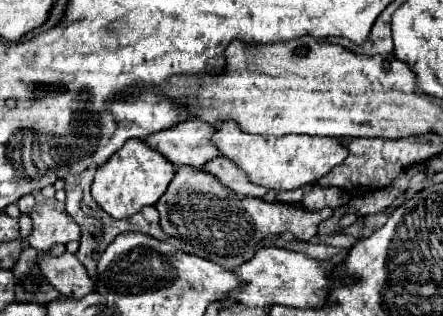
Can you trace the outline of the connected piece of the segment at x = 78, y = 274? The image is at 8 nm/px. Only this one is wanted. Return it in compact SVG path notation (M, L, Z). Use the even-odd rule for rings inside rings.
M65 252L63 256L39 254L37 268L45 280L49 280L49 284L67 298L81 298L93 290L93 282L89 280L83 264L71 252Z

